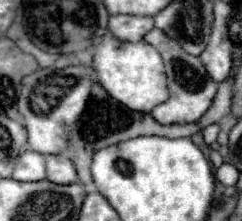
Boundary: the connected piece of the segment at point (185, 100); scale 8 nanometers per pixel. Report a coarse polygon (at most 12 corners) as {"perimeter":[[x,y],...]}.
{"perimeter":[[150,30],[170,98],[152,110],[164,126],[196,124],[218,84],[200,58]]}

